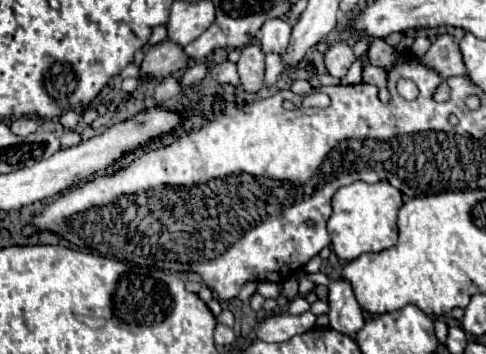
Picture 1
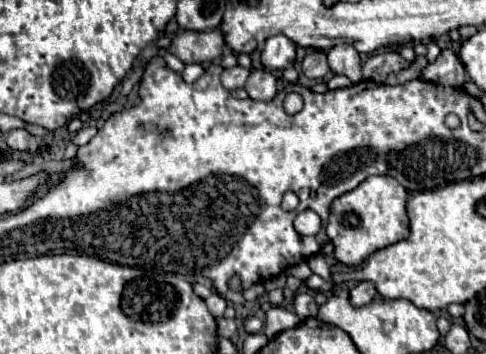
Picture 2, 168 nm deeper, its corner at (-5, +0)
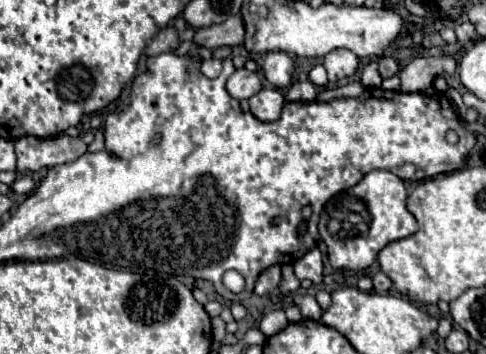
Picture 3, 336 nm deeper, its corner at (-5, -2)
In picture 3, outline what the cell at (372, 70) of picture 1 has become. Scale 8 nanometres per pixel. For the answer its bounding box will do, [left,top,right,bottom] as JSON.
[399,54,457,92]

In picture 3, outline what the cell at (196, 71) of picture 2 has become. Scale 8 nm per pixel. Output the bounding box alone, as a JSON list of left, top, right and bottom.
[201,58,223,78]

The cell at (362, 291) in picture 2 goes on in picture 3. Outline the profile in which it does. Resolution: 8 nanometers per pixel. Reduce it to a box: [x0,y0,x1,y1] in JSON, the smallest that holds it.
[373,272,393,294]

